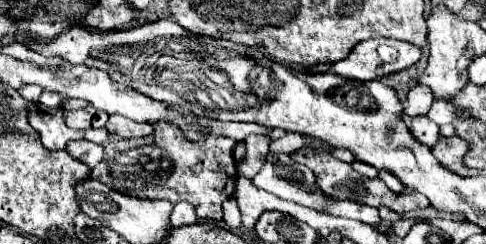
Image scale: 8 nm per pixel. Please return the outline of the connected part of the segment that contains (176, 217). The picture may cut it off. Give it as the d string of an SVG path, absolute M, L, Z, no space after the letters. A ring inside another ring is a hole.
M180 202L174 206L172 214L170 214L170 226L178 228L178 226L188 226L196 222L196 214L192 210L192 206L188 202Z

